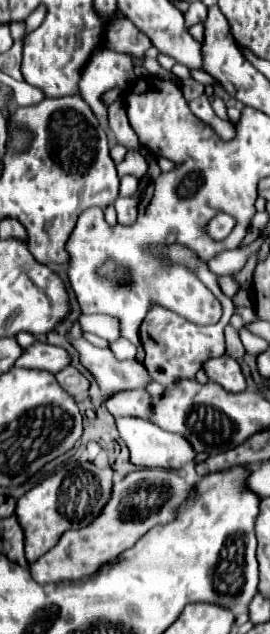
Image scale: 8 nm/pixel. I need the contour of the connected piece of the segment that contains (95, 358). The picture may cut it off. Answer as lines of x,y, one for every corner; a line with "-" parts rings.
84,338
72,340
72,346
80,352
82,364
96,376
106,396
146,388
152,382
144,364
136,360
118,360
110,348
96,348

